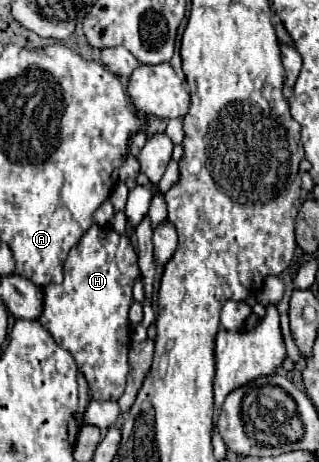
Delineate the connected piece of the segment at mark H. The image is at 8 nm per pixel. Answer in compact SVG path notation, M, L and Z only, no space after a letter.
M91 225L83 239L69 251L63 263L63 283L43 289L43 313L39 323L47 327L55 343L71 351L83 373L91 399L117 401L127 383L129 351L129 307L133 303L133 283L141 277L137 251L131 235L117 233L113 227Z

